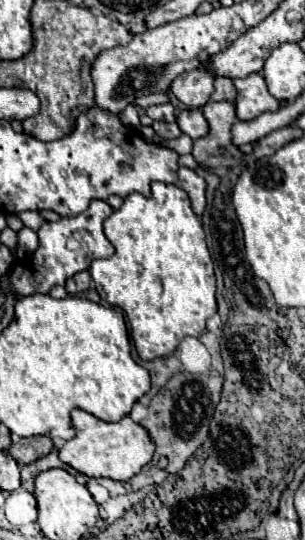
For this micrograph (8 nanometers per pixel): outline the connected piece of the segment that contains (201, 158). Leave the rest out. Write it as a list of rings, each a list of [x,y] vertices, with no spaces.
[[[209,101],[203,114],[210,123],[210,133],[194,141],[192,155],[198,163],[210,167],[232,168],[242,159],[242,153],[232,143],[232,126],[238,121],[234,103]]]

